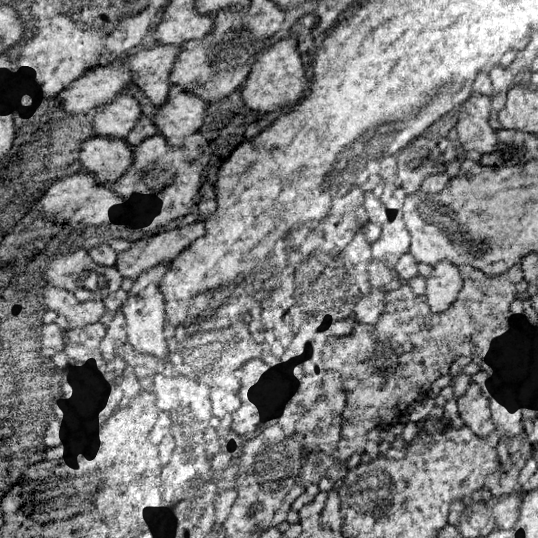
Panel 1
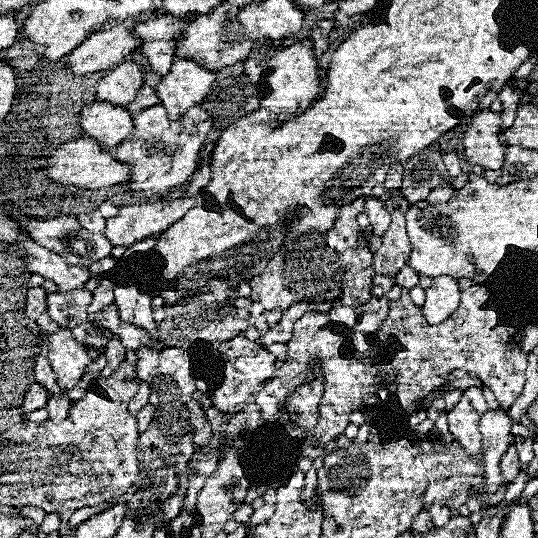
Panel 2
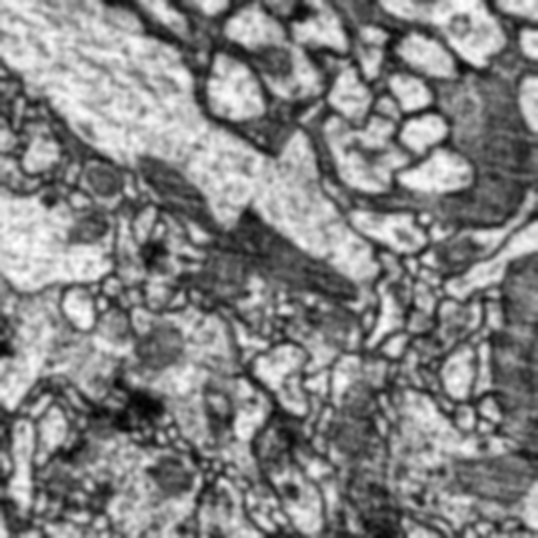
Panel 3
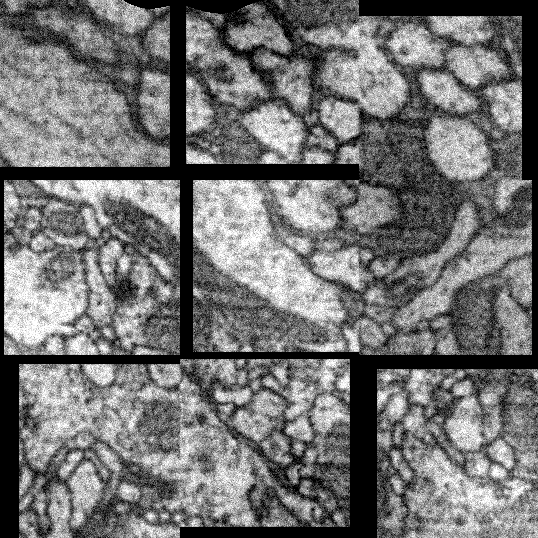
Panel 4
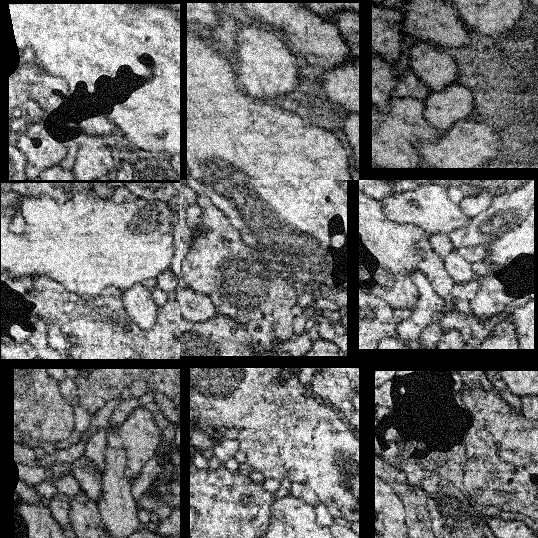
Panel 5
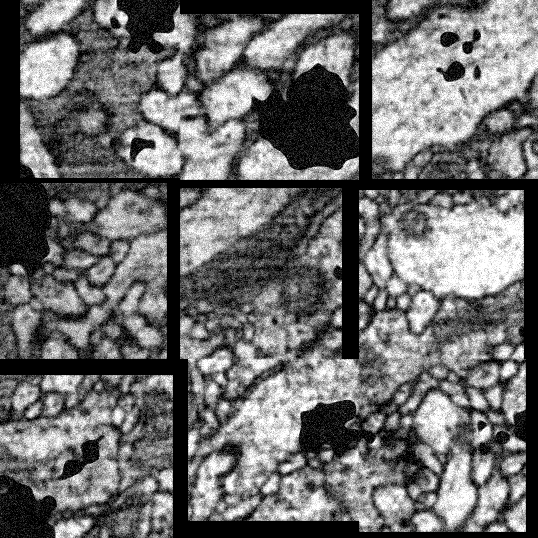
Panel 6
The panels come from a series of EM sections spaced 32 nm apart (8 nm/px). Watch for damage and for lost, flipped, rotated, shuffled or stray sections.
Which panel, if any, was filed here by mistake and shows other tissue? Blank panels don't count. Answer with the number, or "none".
none

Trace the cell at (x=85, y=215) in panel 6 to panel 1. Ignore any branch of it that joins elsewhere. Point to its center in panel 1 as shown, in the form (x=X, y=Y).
(x=104, y=256)

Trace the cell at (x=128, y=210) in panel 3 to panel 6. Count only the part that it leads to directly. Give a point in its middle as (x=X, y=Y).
(x=376, y=263)

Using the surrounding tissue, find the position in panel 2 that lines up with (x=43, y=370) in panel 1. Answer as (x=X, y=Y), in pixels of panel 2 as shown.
(x=28, y=333)

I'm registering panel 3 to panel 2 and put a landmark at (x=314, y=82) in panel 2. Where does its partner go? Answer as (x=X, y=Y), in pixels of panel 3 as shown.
(x=211, y=93)

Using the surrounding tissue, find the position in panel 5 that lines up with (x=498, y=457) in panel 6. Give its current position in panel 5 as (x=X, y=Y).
(x=78, y=474)

